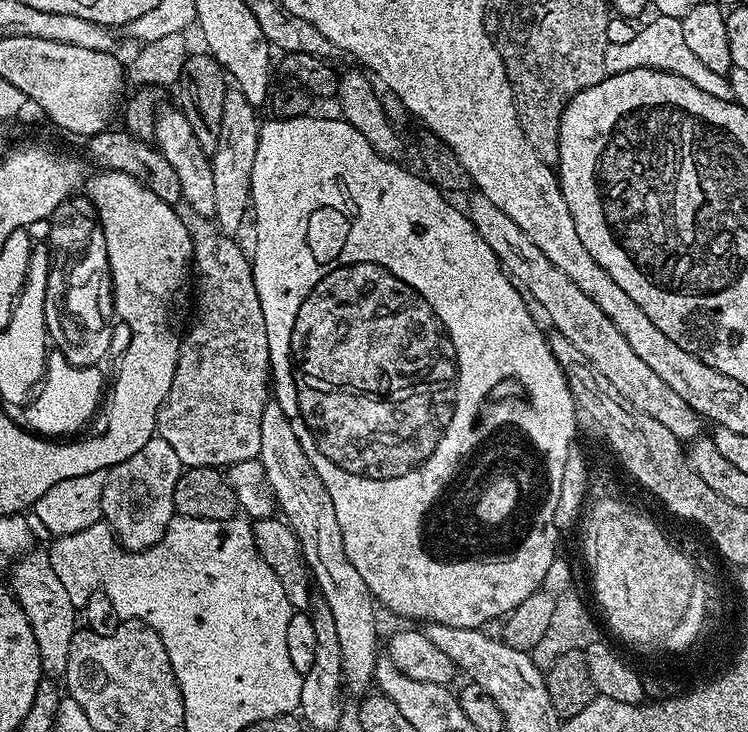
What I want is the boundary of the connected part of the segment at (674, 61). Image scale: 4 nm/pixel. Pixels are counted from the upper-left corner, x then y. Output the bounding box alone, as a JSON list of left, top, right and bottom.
[605,19,732,100]

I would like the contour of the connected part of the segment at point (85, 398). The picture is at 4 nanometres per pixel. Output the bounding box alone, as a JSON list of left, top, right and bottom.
[27,350,105,438]

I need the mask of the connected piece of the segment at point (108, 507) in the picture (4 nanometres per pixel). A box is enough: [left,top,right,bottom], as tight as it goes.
[100,434,181,552]

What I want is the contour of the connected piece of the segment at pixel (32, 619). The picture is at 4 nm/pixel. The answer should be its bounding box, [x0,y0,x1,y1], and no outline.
[10,550,78,682]

